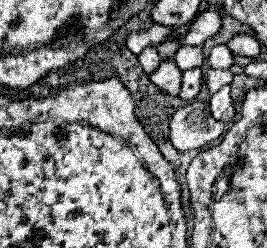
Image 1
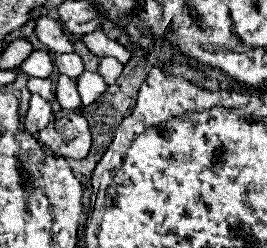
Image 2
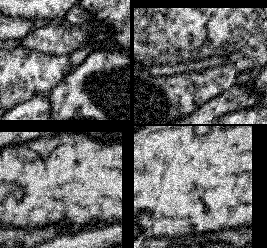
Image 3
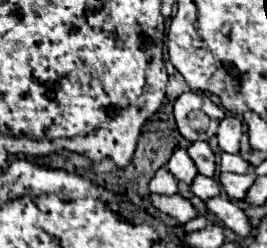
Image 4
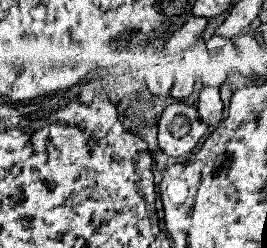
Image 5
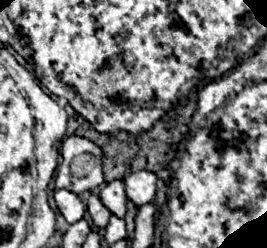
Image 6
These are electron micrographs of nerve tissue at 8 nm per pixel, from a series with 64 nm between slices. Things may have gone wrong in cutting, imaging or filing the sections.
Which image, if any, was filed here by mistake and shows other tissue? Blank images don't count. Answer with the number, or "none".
3

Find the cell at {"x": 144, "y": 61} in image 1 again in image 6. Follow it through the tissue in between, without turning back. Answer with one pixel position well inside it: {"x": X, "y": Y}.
{"x": 141, "y": 187}

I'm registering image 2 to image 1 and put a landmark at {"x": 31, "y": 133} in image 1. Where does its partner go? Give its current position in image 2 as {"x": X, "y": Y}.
{"x": 239, "y": 124}

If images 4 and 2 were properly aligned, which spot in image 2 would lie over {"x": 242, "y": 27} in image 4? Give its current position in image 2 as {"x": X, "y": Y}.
{"x": 10, "y": 217}

